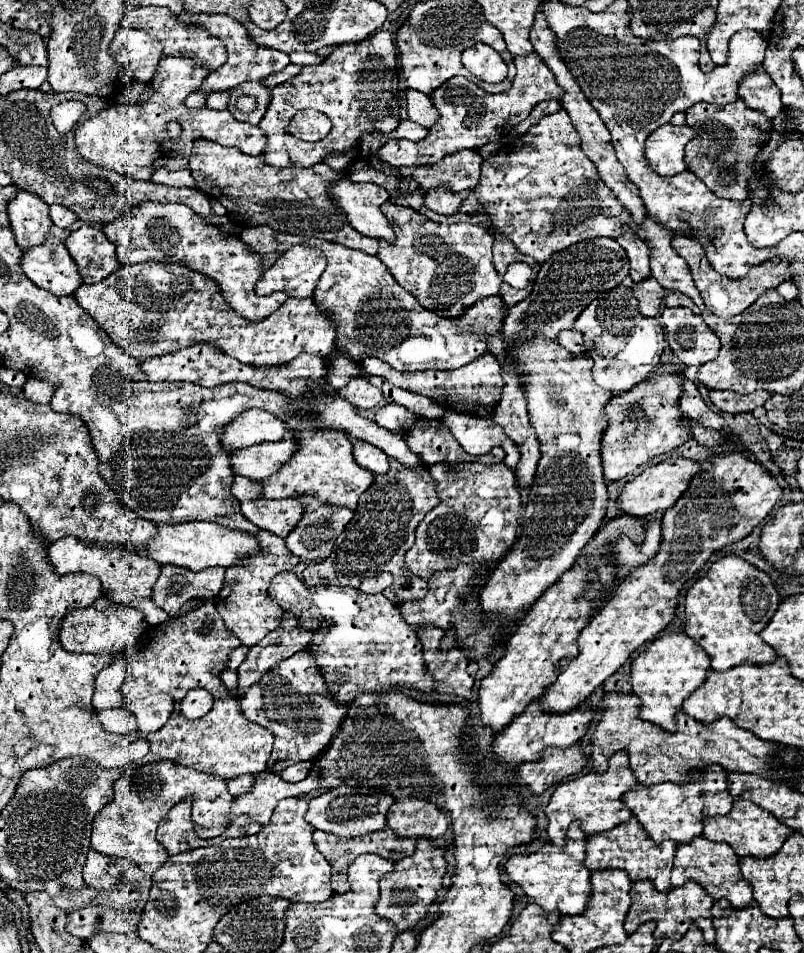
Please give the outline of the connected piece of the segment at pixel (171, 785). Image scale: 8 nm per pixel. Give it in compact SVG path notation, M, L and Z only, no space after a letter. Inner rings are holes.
M160 760L154 764L146 764L140 766L132 772L128 772L126 776L122 776L116 784L114 784L114 798L110 804L106 804L94 818L94 826L92 826L92 848L100 854L106 856L122 856L128 858L132 862L136 862L136 866L146 872L148 876L152 876L168 858L168 852L162 844L158 844L156 840L156 830L158 824L164 820L164 816L168 814L168 810L182 798L192 796L192 821L195 824L196 834L202 839L214 838L222 836L226 832L228 826L224 826L224 822L228 822L228 806L232 806L232 796L226 788L226 780L224 778L216 778L214 774L204 774L204 772L196 772L192 768L182 768L176 766L174 762L168 760Z

